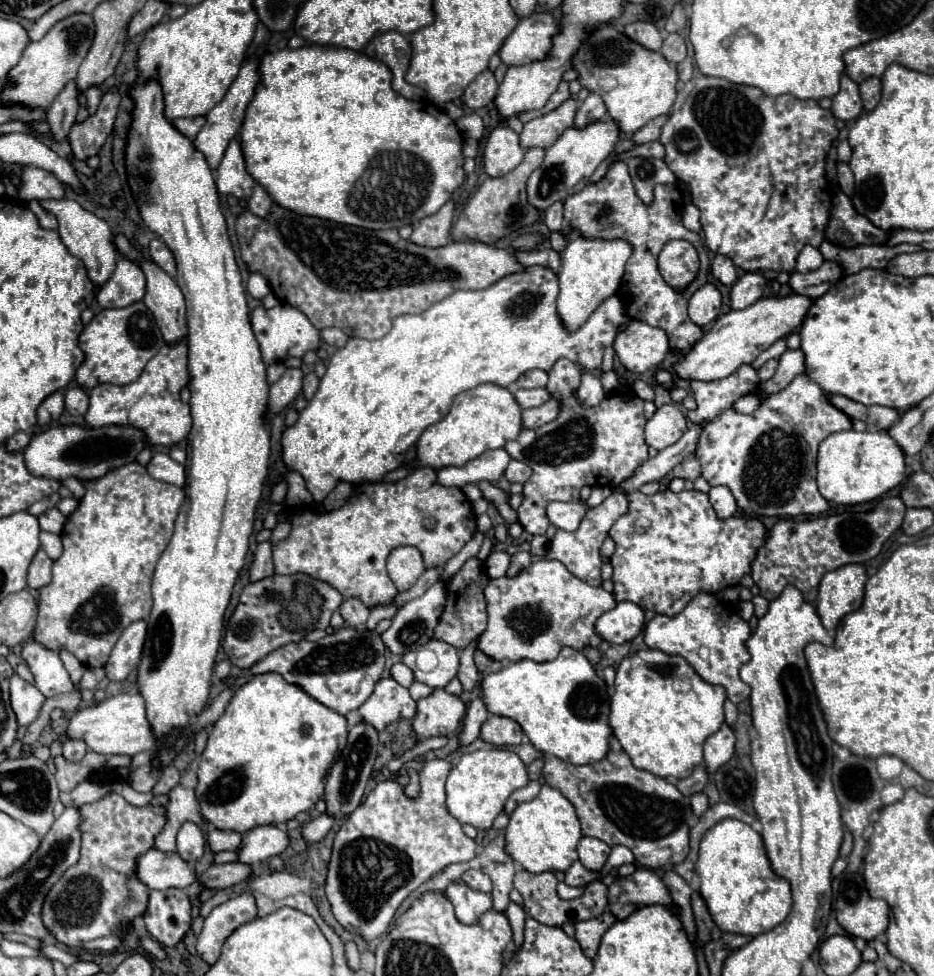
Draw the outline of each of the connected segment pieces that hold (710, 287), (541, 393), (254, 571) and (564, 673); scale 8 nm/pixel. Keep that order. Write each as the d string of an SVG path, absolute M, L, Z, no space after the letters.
M713 283L699 287L689 299L689 317L695 325L707 327L719 317L721 311L721 293Z
M515 389L513 393L517 405L521 409L527 409L527 407L539 407L543 405L545 401L549 401L549 393L547 389Z
M263 541L257 545L257 551L255 551L255 561L251 565L251 581L259 581L259 579L265 579L265 577L271 577L275 571L273 571L273 561L271 561L271 541Z
M565 647L555 661L511 663L483 677L481 693L489 713L517 721L531 745L543 753L587 765L601 761L609 749L609 693L581 651Z

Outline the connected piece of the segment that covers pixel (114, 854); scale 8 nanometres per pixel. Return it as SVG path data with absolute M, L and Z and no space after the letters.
M111 793L101 801L83 805L81 815L89 815L83 823L81 857L77 865L67 869L65 881L57 881L57 885L53 885L53 889L47 893L43 905L43 921L45 927L53 933L53 937L69 947L115 951L121 945L123 925L133 921L137 915L143 915L143 911L147 909L147 887L135 877L135 859L137 855L153 847L153 839L163 829L165 817L161 807L151 807L151 805L133 807L117 793Z

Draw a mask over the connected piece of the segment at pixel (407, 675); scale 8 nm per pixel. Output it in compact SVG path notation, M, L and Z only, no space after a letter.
M395 663L391 667L391 677L403 687L409 687L413 683L413 671L405 663Z

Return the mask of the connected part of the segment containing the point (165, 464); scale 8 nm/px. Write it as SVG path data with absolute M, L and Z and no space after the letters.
M155 453L151 463L147 465L147 471L153 479L177 485L177 487L185 487L185 467L177 461L173 461L167 453Z

